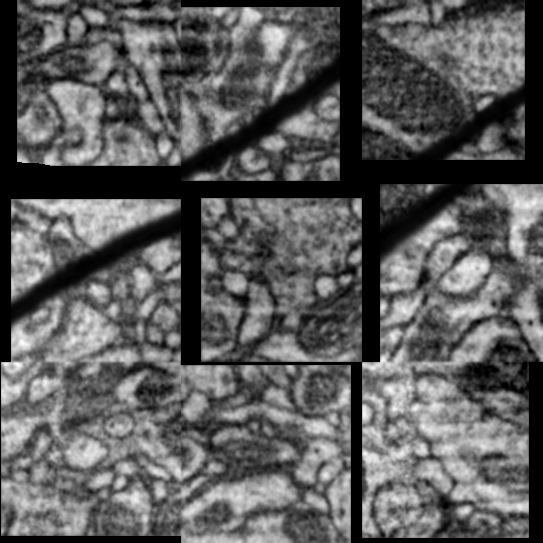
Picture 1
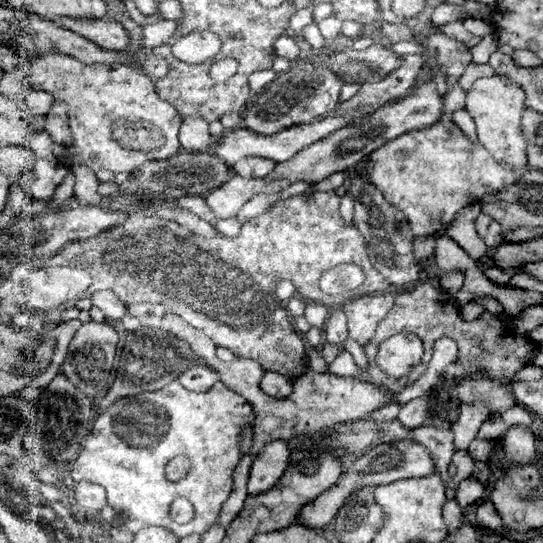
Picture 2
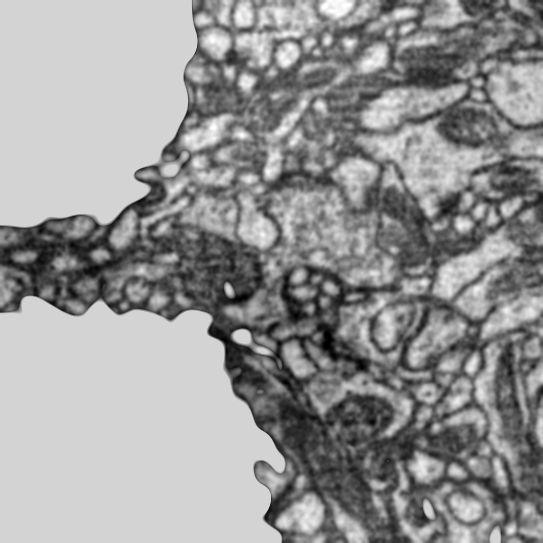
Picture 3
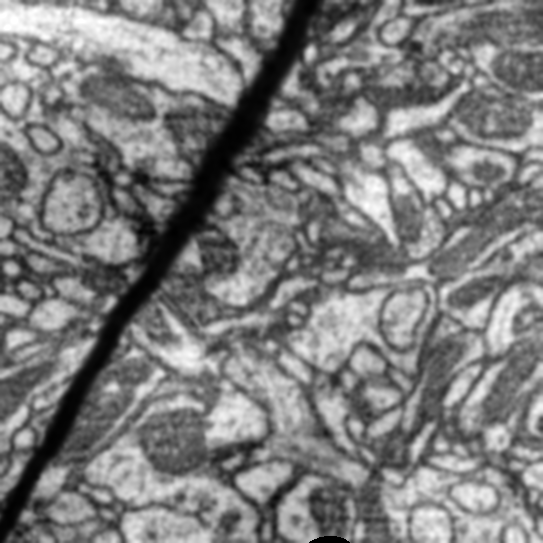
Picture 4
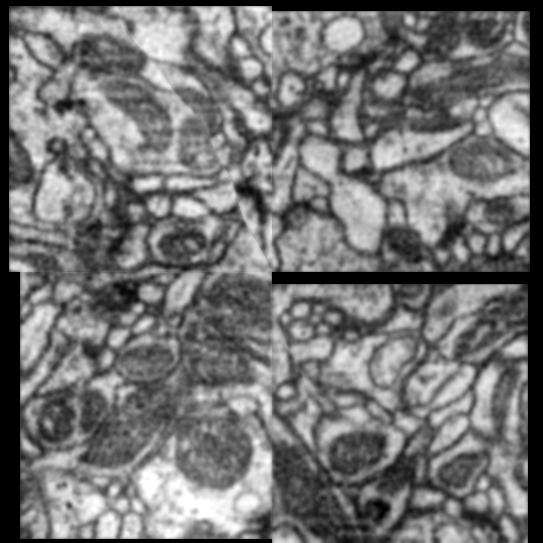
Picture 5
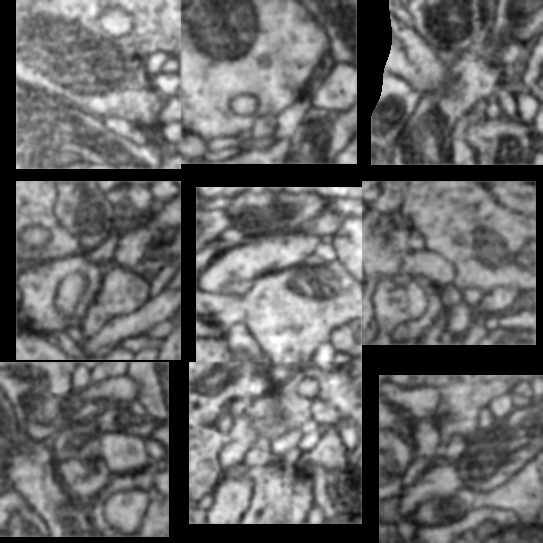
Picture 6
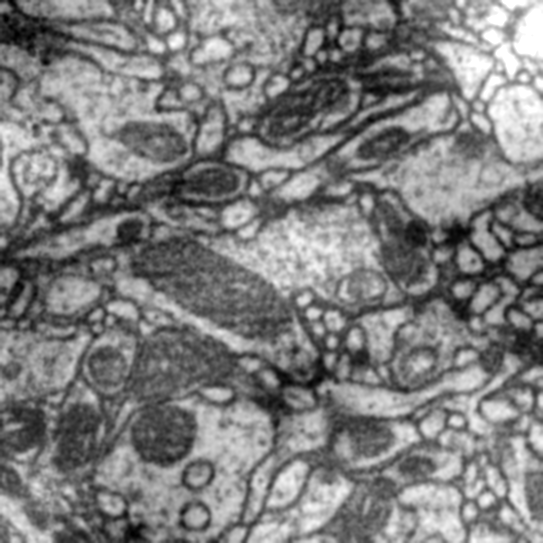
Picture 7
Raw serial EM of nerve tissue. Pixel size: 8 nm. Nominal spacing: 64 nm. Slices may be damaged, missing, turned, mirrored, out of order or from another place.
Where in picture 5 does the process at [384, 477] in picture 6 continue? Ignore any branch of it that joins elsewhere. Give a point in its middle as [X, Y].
[150, 132]

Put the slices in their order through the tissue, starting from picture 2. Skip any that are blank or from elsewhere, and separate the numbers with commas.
2, 7, 1, 6, 3, 5, 4

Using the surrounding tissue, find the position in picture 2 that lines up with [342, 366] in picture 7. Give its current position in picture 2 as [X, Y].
[325, 358]

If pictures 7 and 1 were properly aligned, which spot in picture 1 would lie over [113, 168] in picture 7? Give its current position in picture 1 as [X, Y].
[477, 504]

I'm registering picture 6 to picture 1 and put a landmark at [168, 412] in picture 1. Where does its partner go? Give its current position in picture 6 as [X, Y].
[354, 369]

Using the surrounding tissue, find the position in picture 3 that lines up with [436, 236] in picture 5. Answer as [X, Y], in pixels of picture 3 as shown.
[435, 203]

